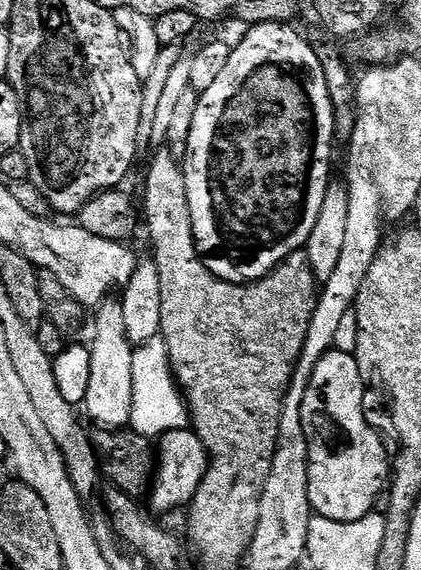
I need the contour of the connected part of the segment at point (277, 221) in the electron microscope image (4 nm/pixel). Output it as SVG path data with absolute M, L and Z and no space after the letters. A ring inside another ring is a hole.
M265 22L259 26L250 26L247 29L247 34L243 36L242 43L233 51L232 49L227 53L226 63L224 68L220 72L220 76L216 76L216 80L212 80L212 88L201 91L200 97L202 98L198 102L198 107L193 107L192 126L185 131L186 135L186 159L181 159L180 165L182 168L182 175L184 176L184 188L186 189L186 195L188 196L188 208L190 209L190 219L192 220L192 232L194 233L194 245L198 248L198 253L204 259L206 267L212 271L220 280L225 282L259 282L266 274L271 274L278 267L278 265L284 261L288 255L294 253L295 250L303 249L308 240L308 236L312 236L312 228L316 228L316 216L320 216L320 208L324 204L324 196L328 192L330 183L332 181L332 175L330 175L330 157L334 154L334 142L336 143L336 123L334 120L334 105L330 99L330 93L328 92L328 84L324 80L324 72L322 71L322 65L320 60L316 56L313 45L305 37L302 38L294 31L295 27L290 24L283 24L280 22Z

